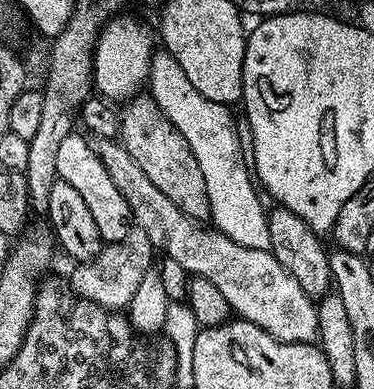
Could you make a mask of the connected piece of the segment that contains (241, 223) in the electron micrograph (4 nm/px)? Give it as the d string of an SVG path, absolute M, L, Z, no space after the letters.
M164 50L156 51L152 56L147 84L151 99L157 102L161 114L165 114L165 118L169 118L169 122L181 130L181 138L189 142L189 150L193 150L193 158L197 158L201 174L205 174L205 190L209 190L214 227L237 242L237 246L245 246L249 250L270 249L268 211L259 201L261 192L253 179L248 157L244 156L239 144L237 120L235 116L231 117L232 109L228 105L209 101L199 94L181 70L177 59Z

